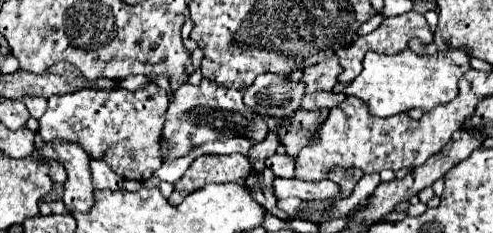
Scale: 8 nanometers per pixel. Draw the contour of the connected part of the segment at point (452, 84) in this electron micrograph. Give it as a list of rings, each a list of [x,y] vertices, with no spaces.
[[[403,50],[395,56],[383,56],[369,52],[363,58],[363,72],[345,88],[345,94],[357,96],[369,104],[371,114],[389,118],[411,108],[433,110],[439,104],[451,102],[459,94],[459,78],[471,70],[471,56],[467,50],[451,50],[435,56],[421,56],[413,50]]]

